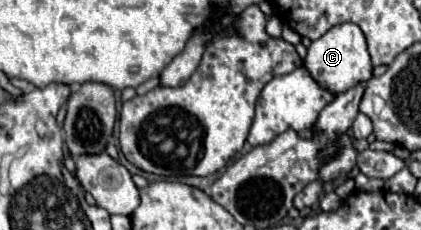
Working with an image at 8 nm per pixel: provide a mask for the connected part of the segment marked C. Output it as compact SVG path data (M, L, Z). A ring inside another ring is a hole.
M342 24L342 26L330 28L322 38L318 38L310 44L308 54L304 58L304 68L318 82L318 86L330 94L346 92L348 88L370 80L372 62L370 62L368 50L366 50L366 38L362 34L362 30L358 30L358 26L354 26L354 24Z

